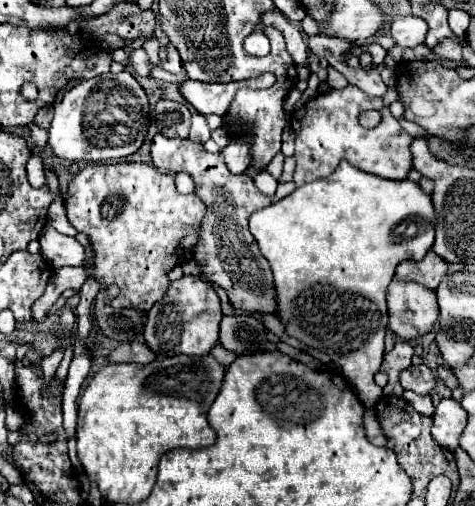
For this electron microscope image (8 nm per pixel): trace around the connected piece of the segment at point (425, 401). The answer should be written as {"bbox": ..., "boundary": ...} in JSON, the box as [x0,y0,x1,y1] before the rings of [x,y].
{"bbox":[403,391,435,417],"boundary":[[[405,391],[405,393],[403,393],[403,399],[407,399],[417,413],[427,415],[427,417],[433,417],[435,407],[433,407],[431,395],[417,395],[417,393],[413,393],[413,391]]]}

